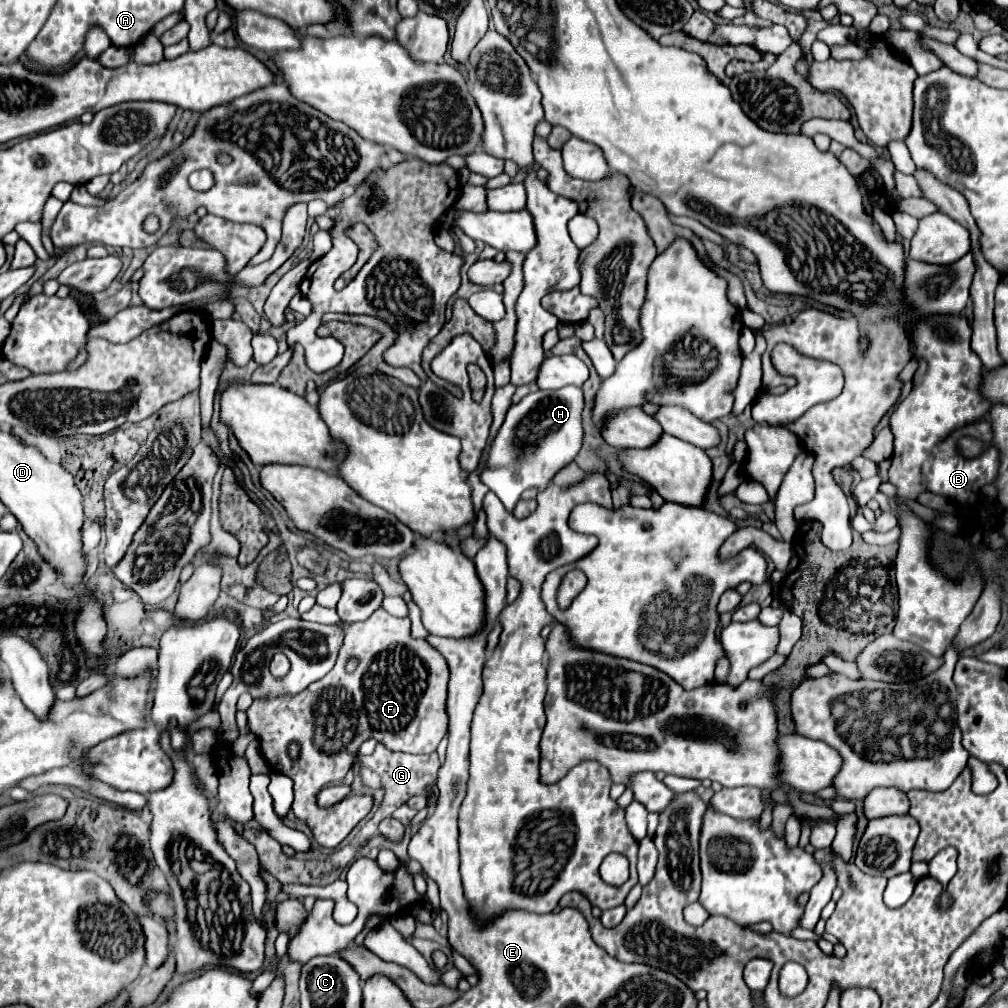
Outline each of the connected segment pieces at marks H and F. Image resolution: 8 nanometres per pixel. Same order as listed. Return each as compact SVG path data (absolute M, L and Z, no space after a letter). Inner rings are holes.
M564 387L560 391L536 391L512 405L502 427L486 453L486 467L480 481L496 493L508 511L514 509L526 489L544 491L552 477L570 465L582 447L582 389Z
M382 607L372 613L368 621L348 625L344 645L338 653L334 669L320 681L308 685L298 697L278 697L278 699L256 699L248 709L248 729L258 737L260 751L268 761L270 769L288 775L294 781L294 803L292 811L298 819L304 819L314 835L314 839L328 849L338 847L348 833L356 827L360 819L372 809L370 795L348 795L340 803L328 809L316 805L320 789L334 779L342 779L356 759L356 749L364 739L400 739L404 753L432 753L436 751L440 739L446 733L446 685L448 685L448 665L444 657L428 645L426 639L414 639L410 635L410 619L392 617ZM356 659L358 665L352 673L346 671L346 663ZM298 743L300 753L296 759L288 755L288 745Z

